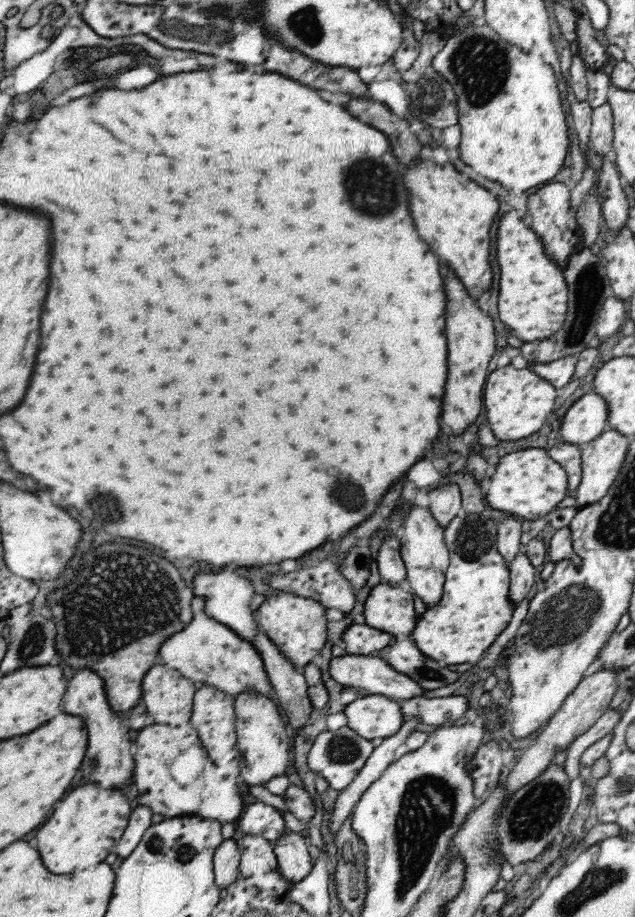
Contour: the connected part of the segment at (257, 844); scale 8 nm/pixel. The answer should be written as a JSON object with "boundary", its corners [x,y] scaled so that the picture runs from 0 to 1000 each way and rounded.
{"boundary":[[[387,911],[373,918],[380,931],[378,953],[384,956],[413,954],[438,947],[431,923],[413,913]]]}

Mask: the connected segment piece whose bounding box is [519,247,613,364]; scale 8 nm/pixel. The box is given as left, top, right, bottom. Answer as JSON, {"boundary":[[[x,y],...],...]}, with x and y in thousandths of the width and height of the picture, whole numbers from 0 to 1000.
{"boundary":[[[915,269],[902,278],[887,297],[894,310],[894,340],[885,358],[863,369],[827,373],[817,381],[822,389],[838,393],[839,396],[863,396],[882,394],[890,389],[910,388],[917,382],[929,379],[932,371],[939,369],[939,356],[945,338],[951,329],[965,322],[961,304],[954,299],[954,284],[943,277],[931,275],[929,270]]]}

